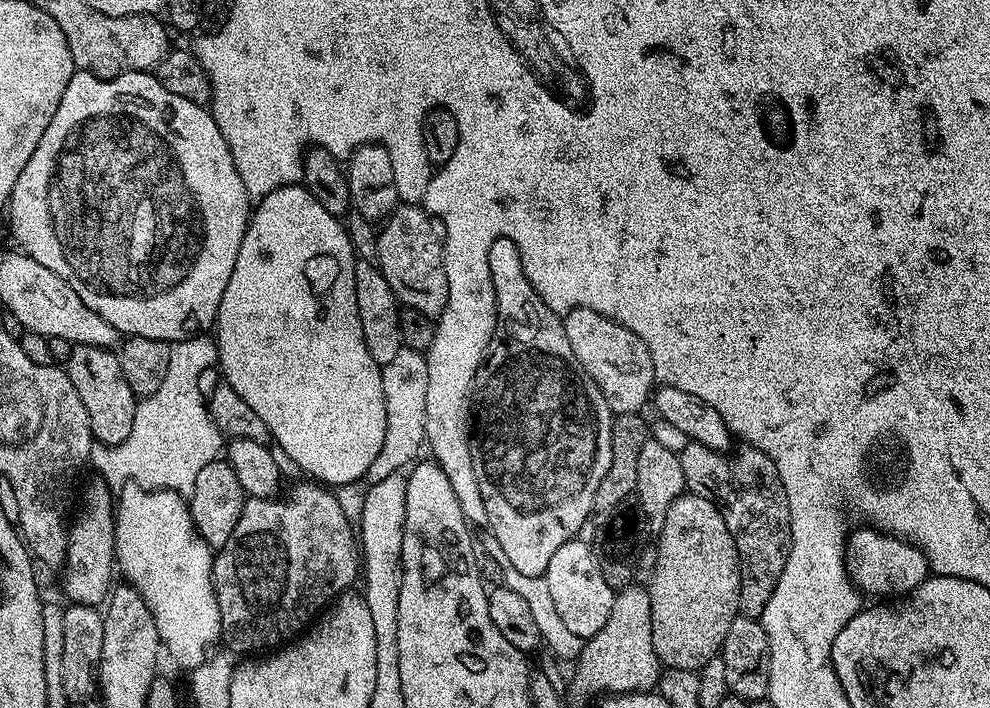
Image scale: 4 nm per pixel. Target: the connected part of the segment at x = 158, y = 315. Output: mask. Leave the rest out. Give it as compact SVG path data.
M77 70L70 78L70 86L66 86L66 94L62 94L62 102L58 102L58 110L54 110L54 118L50 118L50 126L46 126L46 134L42 134L42 142L34 146L34 154L30 154L26 170L18 174L6 211L22 251L34 258L34 262L42 262L46 270L54 270L54 274L58 274L58 278L62 278L62 282L66 282L70 290L90 306L90 310L106 318L118 334L175 342L207 333L215 325L226 282L230 282L234 262L238 262L238 246L242 246L242 238L246 234L250 197L246 186L242 186L242 178L238 178L226 138L222 138L222 130L218 130L216 119L205 105L170 94L170 90L166 90L151 71L123 72L120 76L105 78Z

